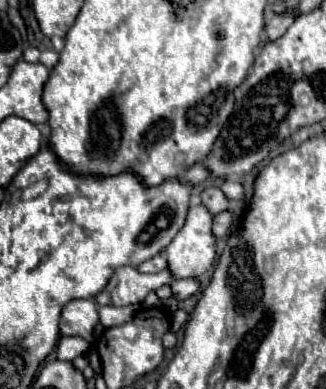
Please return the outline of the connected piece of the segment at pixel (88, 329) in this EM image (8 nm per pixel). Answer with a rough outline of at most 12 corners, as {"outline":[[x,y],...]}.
{"outline":[[86,298],[62,308],[60,336],[92,340],[98,304]]}

